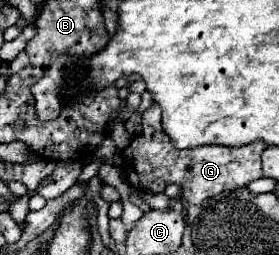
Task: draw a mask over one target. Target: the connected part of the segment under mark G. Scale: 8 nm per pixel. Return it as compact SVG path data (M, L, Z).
M151 103L151 107L143 113L143 131L133 137L133 141L121 153L121 169L137 191L163 193L167 185L177 183L189 203L201 205L213 195L245 187L249 181L259 179L263 149L263 141L253 141L241 147L201 145L195 149L175 149L169 135L161 129L161 107Z

